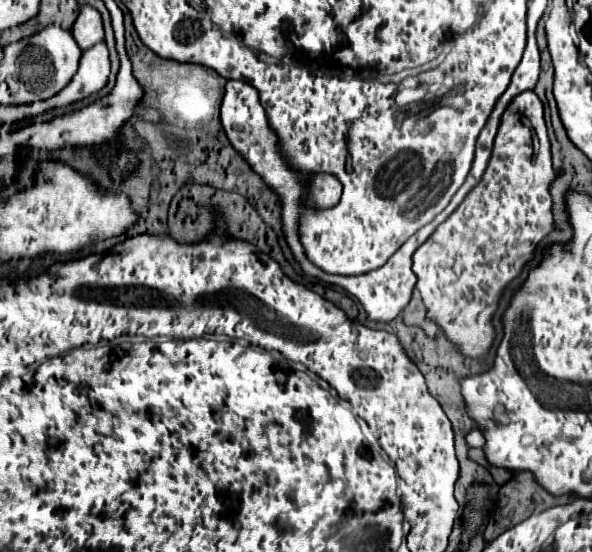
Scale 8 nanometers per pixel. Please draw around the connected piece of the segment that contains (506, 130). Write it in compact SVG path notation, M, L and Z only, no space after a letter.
M527 90L515 96L501 116L493 156L479 186L475 186L445 224L415 250L413 272L417 276L417 290L427 308L427 318L439 326L441 334L459 354L475 360L483 360L489 354L497 336L491 318L503 290L523 272L525 264L535 258L537 244L555 230L553 200L549 194L553 180L555 172L551 166L551 144L543 120L543 103L534 91Z

